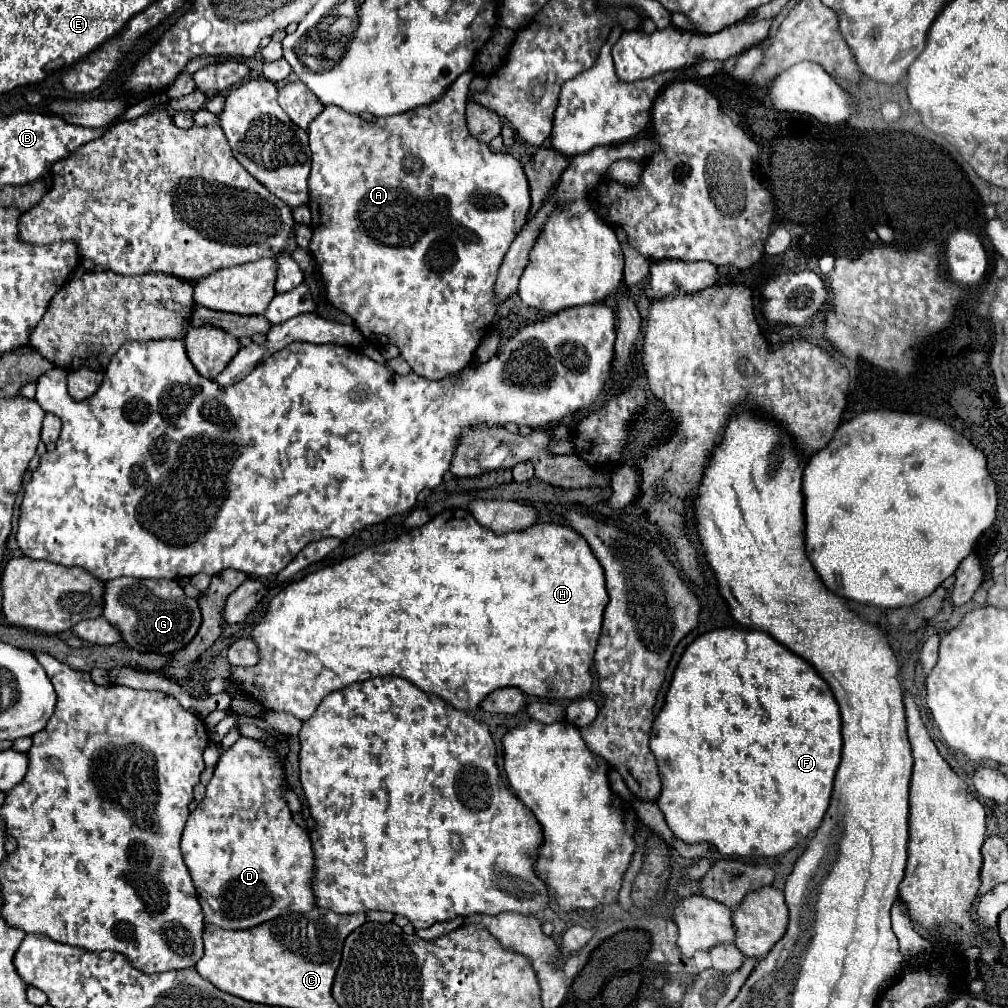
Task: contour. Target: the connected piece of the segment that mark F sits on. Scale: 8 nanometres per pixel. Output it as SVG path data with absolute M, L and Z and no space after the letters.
M732 627L708 631L698 639L694 639L694 643L684 651L674 671L670 689L666 693L666 703L652 725L650 749L658 761L662 779L662 795L658 799L658 807L664 811L666 823L670 825L672 833L678 839L686 843L702 843L702 841L712 843L724 857L776 857L780 853L786 853L820 825L828 809L834 775L840 763L840 749L842 749L840 729L842 729L840 709L838 703L834 701L834 695L830 693L830 687L802 657L790 653L786 647L782 647L778 641L774 641L770 635L762 631L732 629Z

